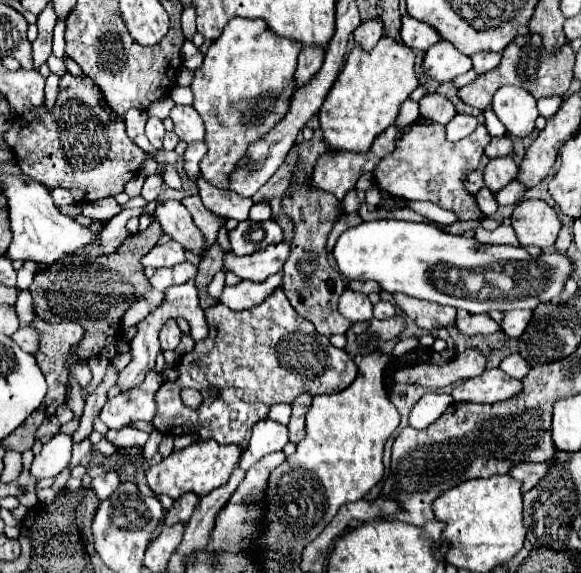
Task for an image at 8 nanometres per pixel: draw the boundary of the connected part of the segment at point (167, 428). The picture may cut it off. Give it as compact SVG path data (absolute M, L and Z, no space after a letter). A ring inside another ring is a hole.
M276 288L262 304L242 312L232 312L226 306L216 304L206 310L206 320L210 328L208 338L196 342L196 348L190 354L180 356L176 364L180 374L178 380L164 382L156 394L158 410L154 416L154 426L162 434L182 436L182 434L198 432L200 440L214 438L220 444L238 444L246 448L250 442L252 426L260 420L266 420L274 404L292 402L292 398L296 398L296 394L302 392L308 392L312 396L340 392L348 384L352 384L352 380L358 374L354 360L348 354L344 354L344 350L334 348L326 336L324 338L318 336L316 328L306 318L296 314L282 288ZM186 386L192 386L202 394L202 406L198 406L196 410L182 404L180 390ZM210 386L216 386L220 390L220 396L214 400L208 398Z

